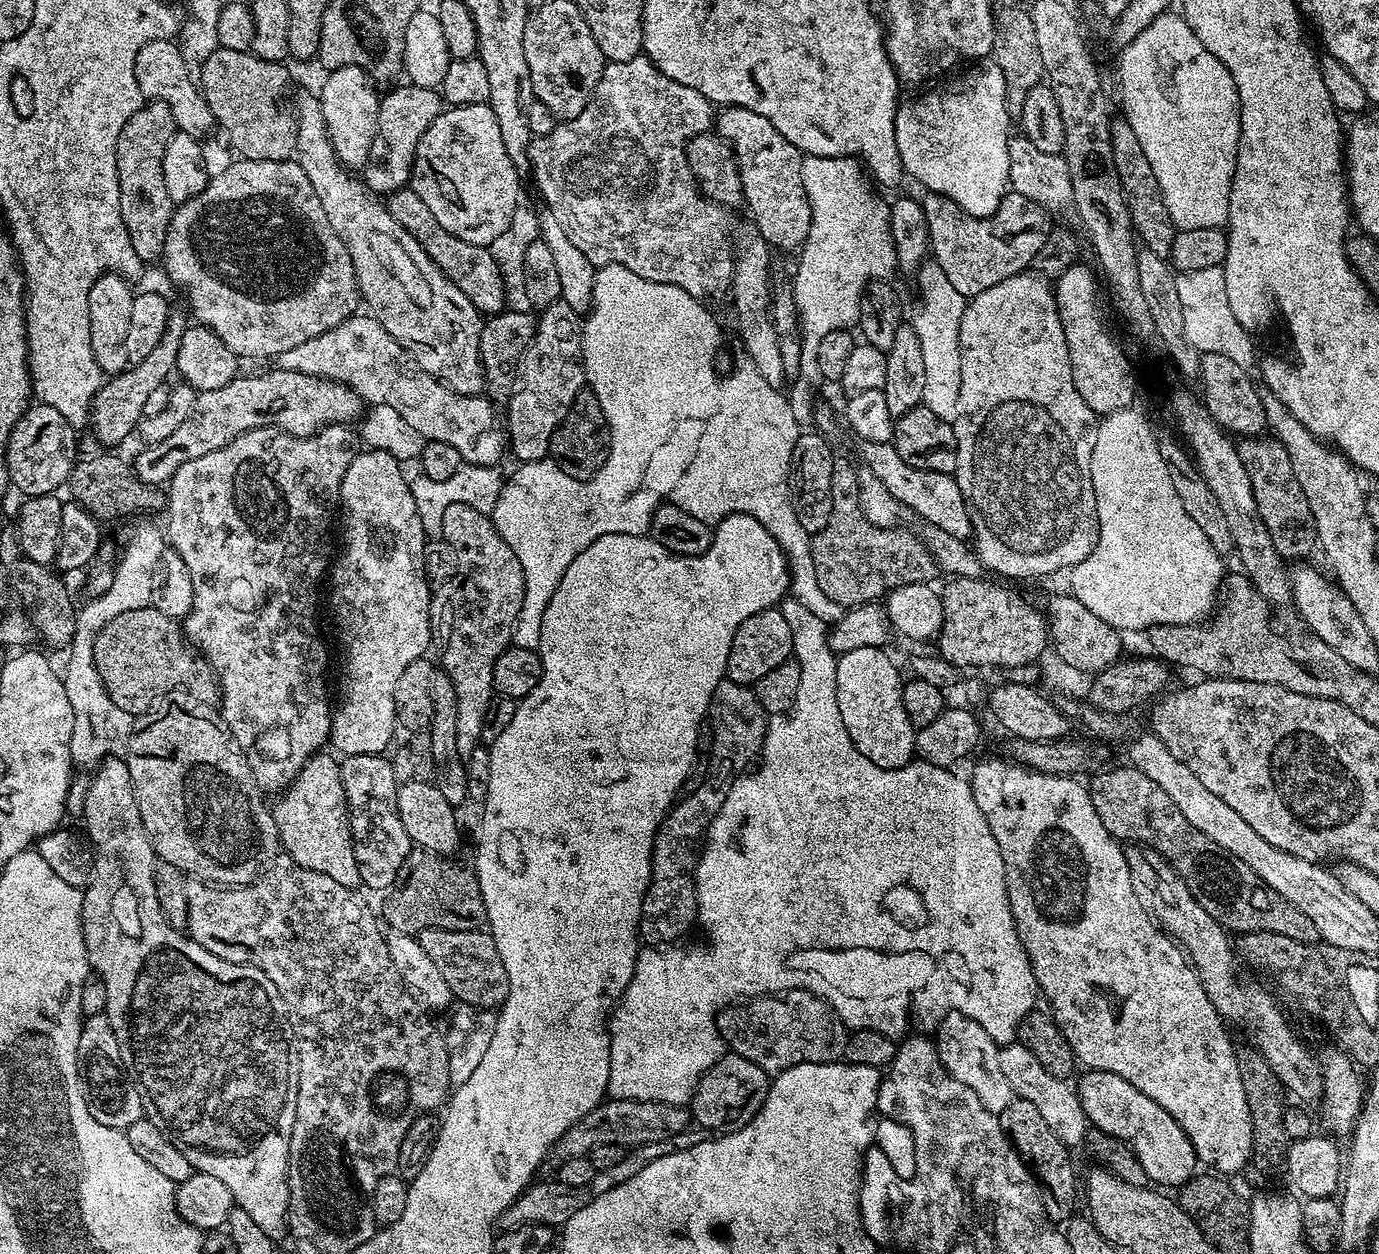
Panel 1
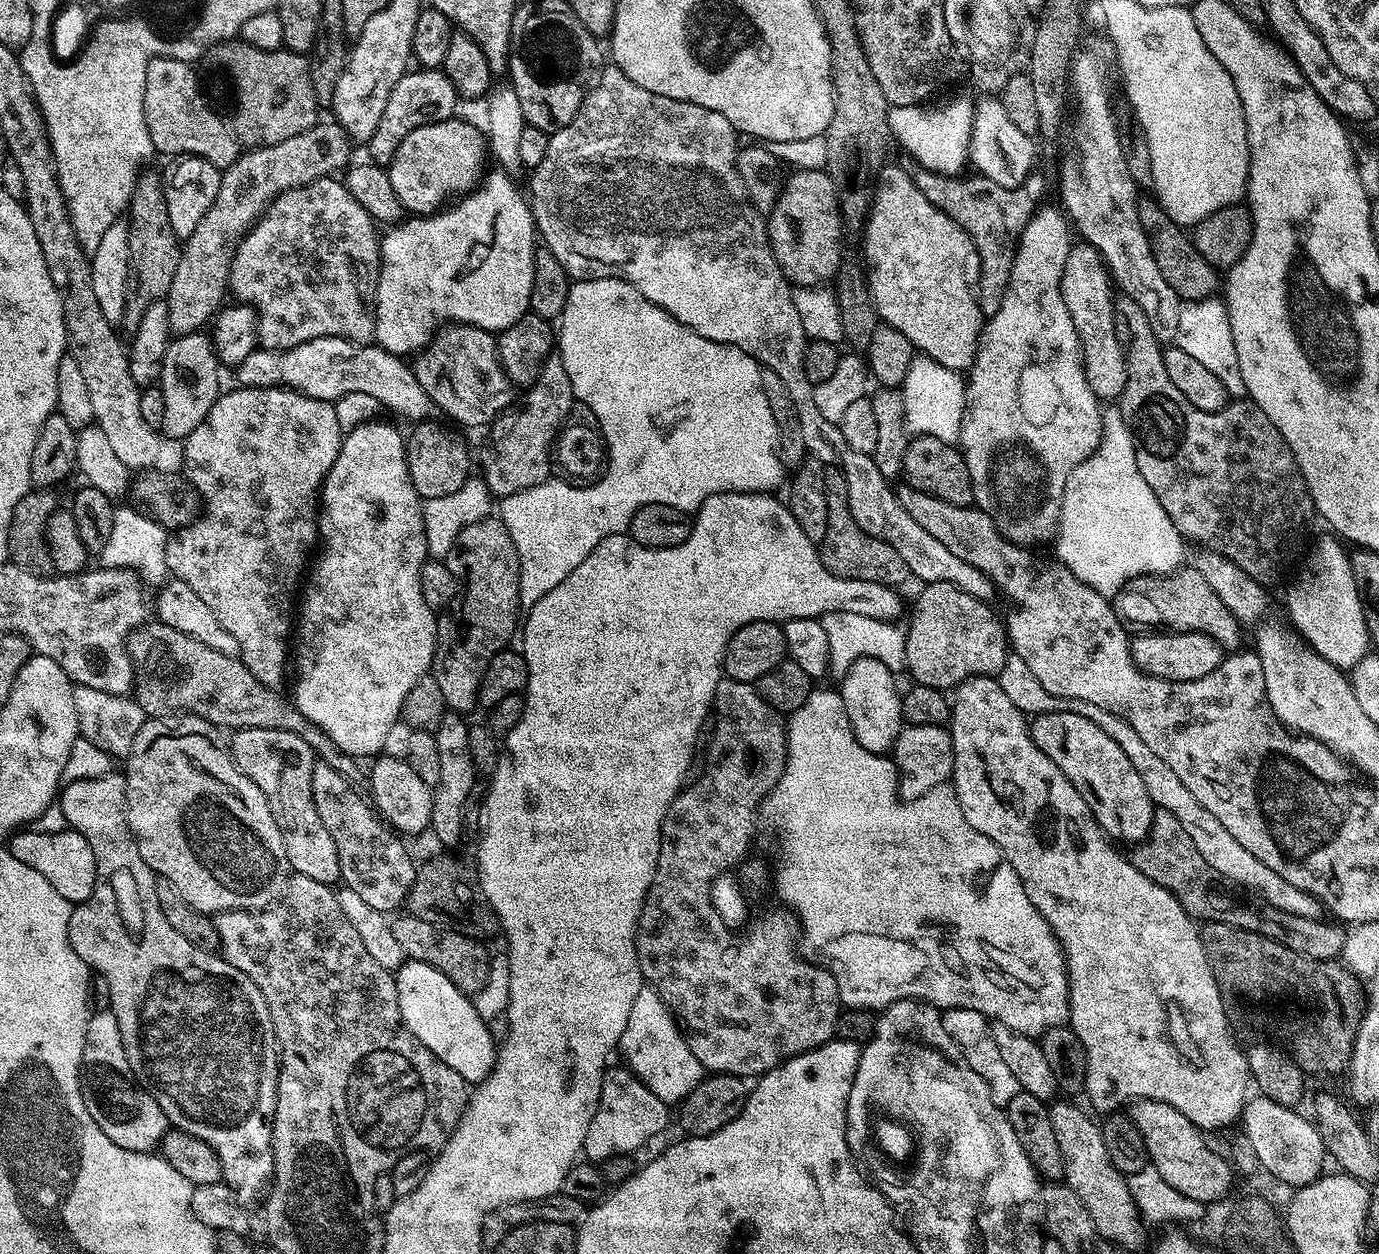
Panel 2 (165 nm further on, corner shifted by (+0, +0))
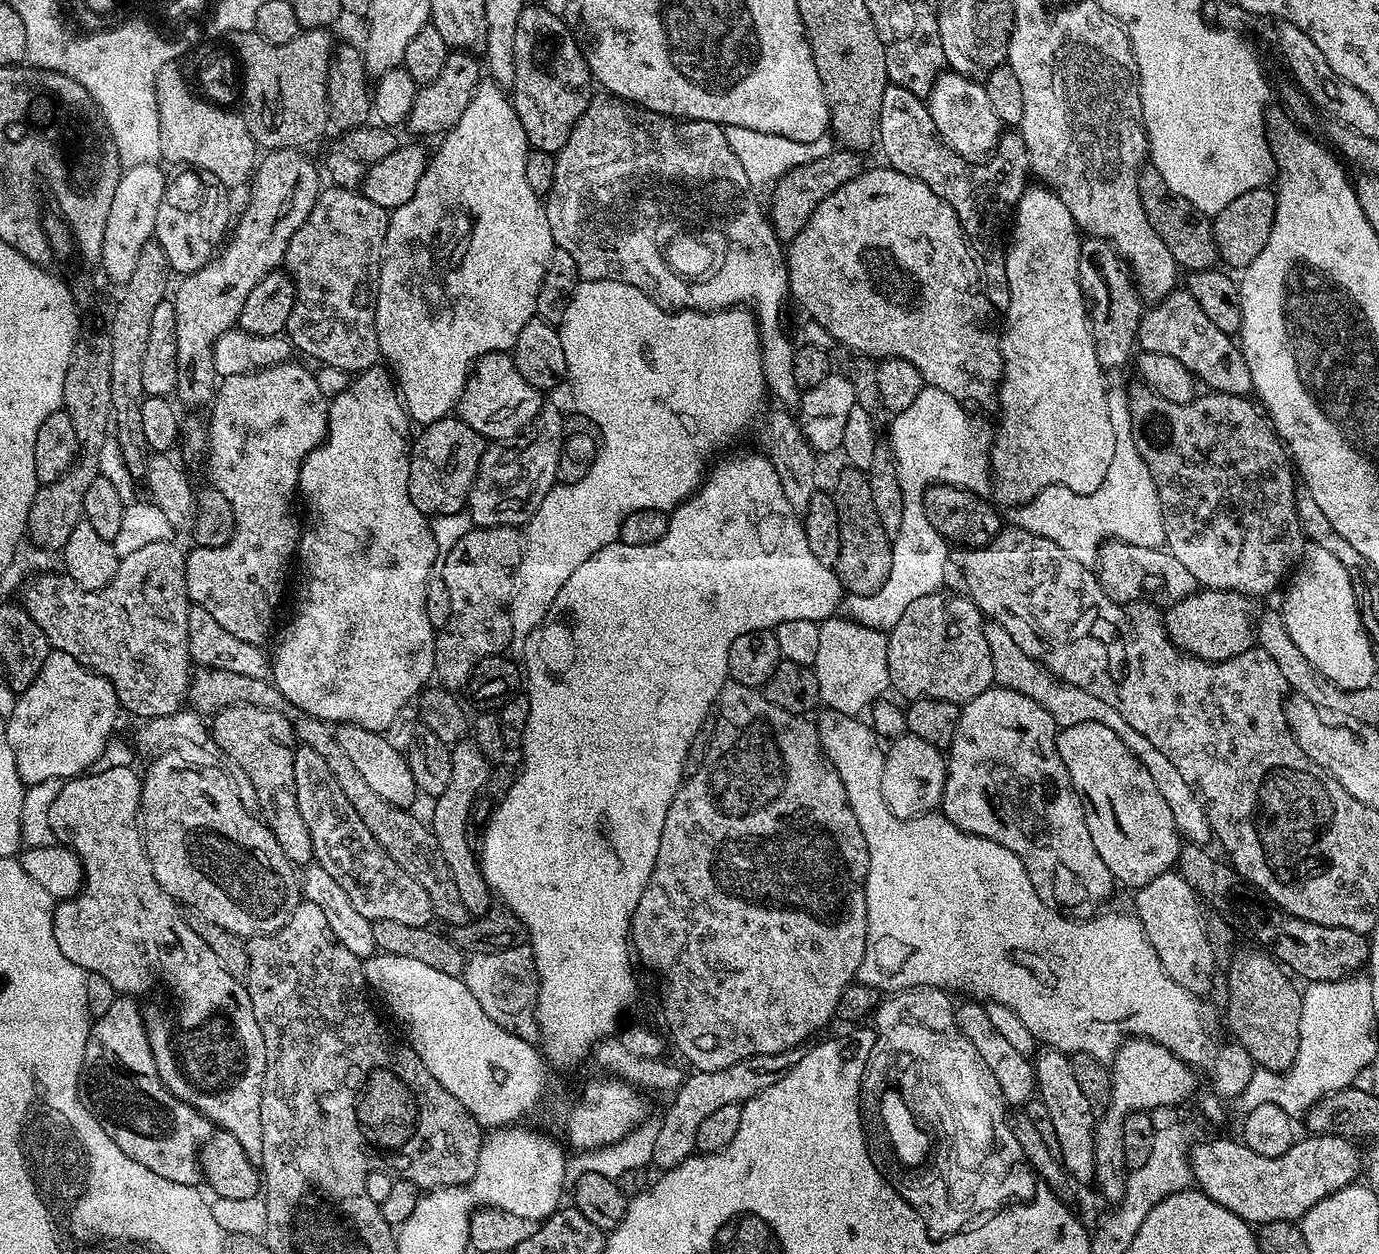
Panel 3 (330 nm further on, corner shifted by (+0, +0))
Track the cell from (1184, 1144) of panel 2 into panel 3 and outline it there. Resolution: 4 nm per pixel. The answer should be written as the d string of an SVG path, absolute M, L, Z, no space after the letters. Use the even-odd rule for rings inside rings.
M1311 1134L1305 1135L1305 1137L1305 1140L1297 1139L1293 1142L1280 1157L1263 1157L1262 1154L1256 1154L1254 1150L1248 1148L1247 1145L1236 1138L1235 1140L1208 1140L1205 1144L1193 1143L1190 1148L1192 1179L1198 1185L1200 1191L1206 1193L1214 1202L1218 1202L1218 1206L1226 1206L1226 1210L1238 1214L1238 1218L1242 1218L1247 1224L1259 1226L1270 1222L1282 1222L1283 1220L1299 1221L1300 1217L1306 1214L1306 1210L1310 1210L1310 1206L1314 1206L1318 1202L1322 1202L1322 1198L1342 1190L1348 1184L1357 1183L1362 1172L1362 1156L1359 1151L1356 1153L1357 1145L1351 1139L1343 1136L1313 1136Z

